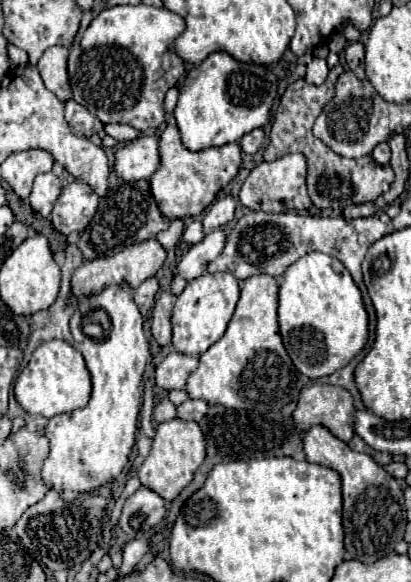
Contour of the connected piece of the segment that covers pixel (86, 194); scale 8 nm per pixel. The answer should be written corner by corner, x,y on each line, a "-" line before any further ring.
73,180
61,190
61,196
51,212
51,222
55,230
65,236
71,232
83,232
95,216
97,204
99,196
93,192
93,188
83,180

